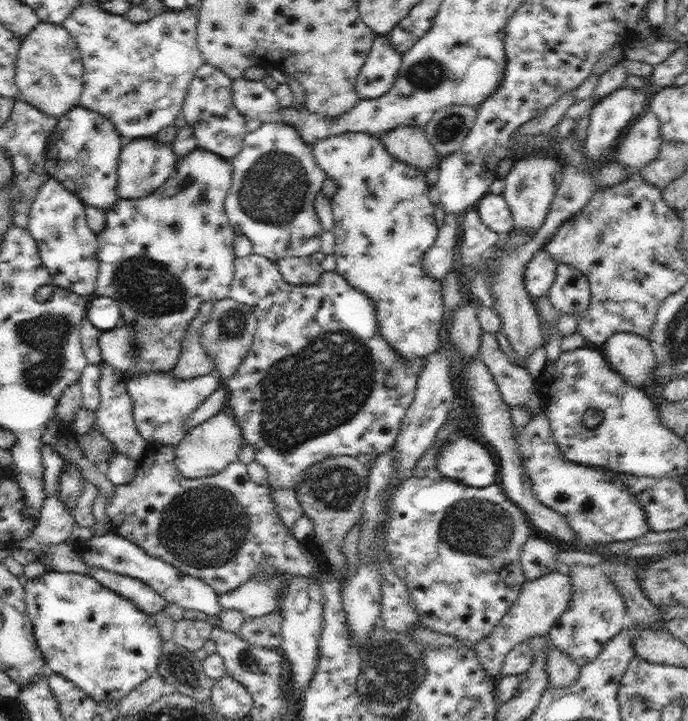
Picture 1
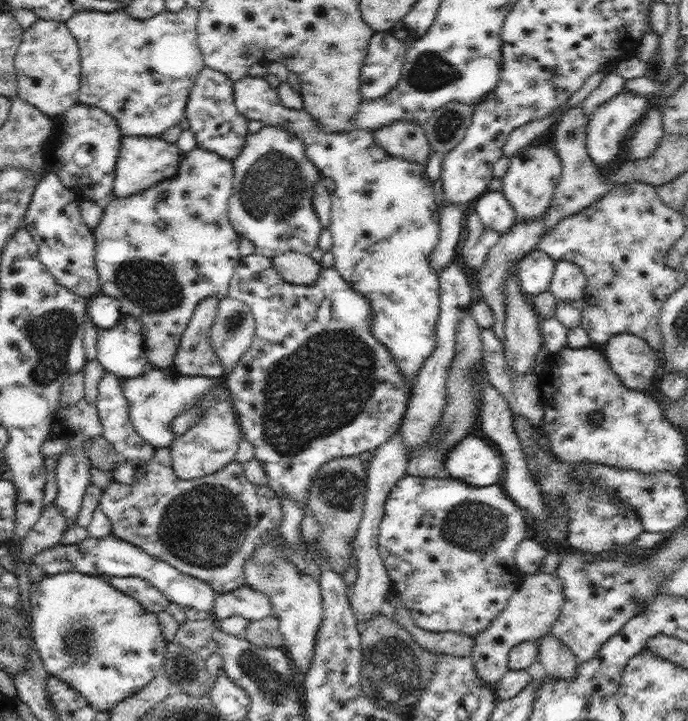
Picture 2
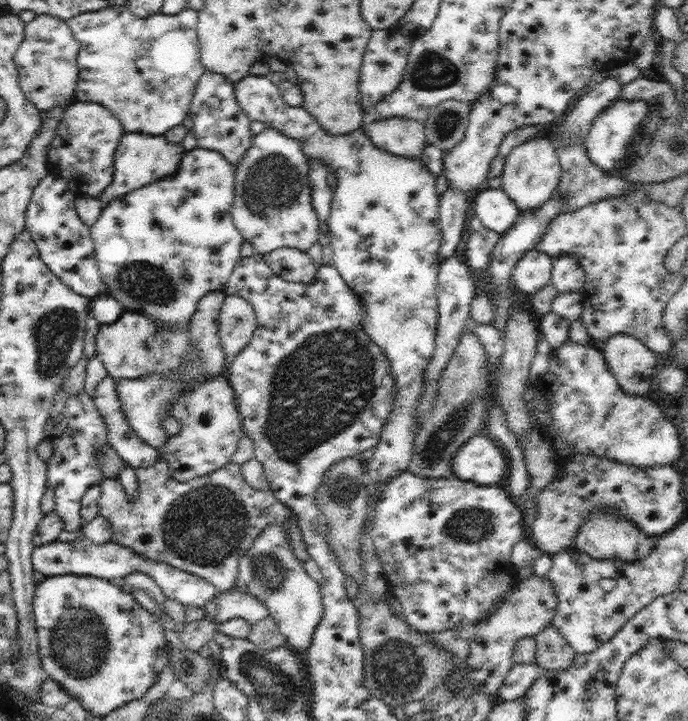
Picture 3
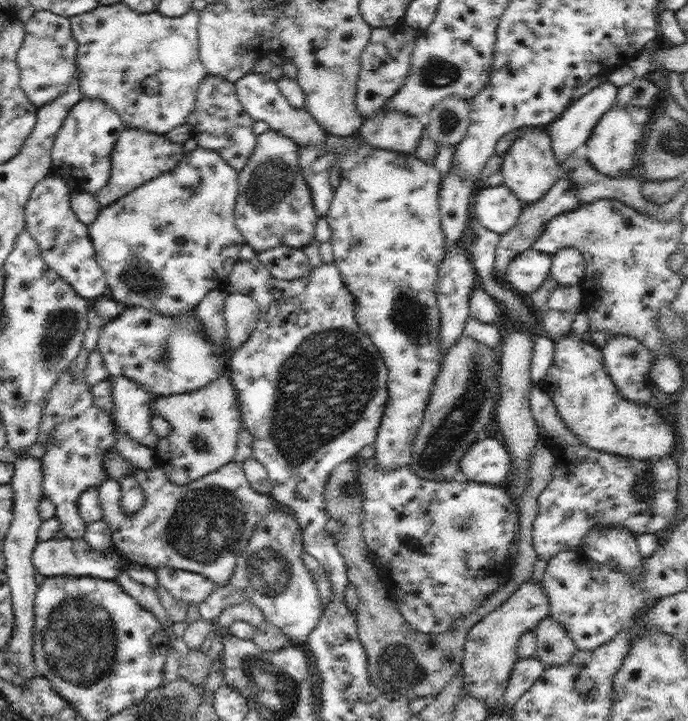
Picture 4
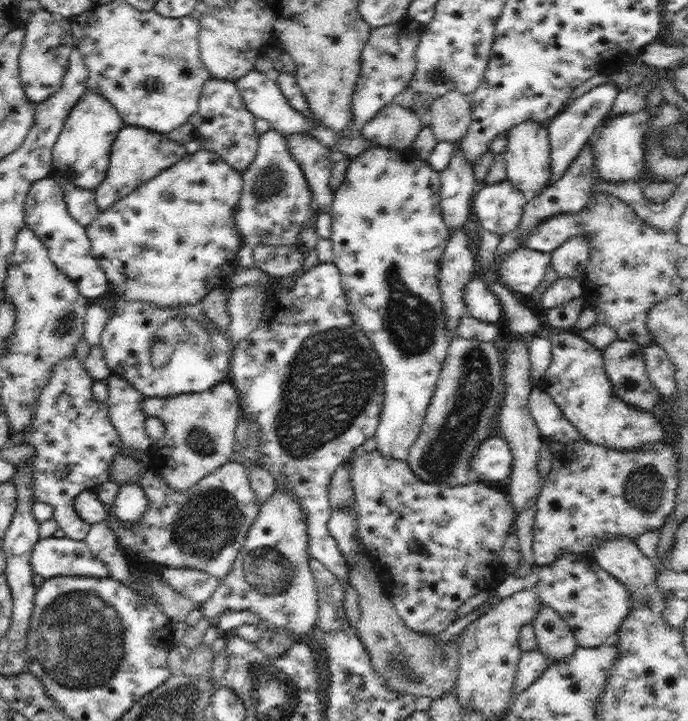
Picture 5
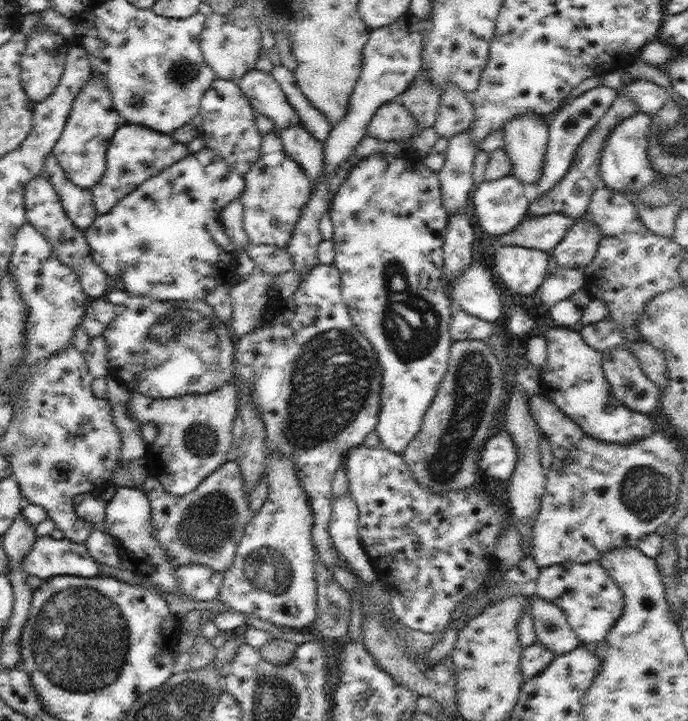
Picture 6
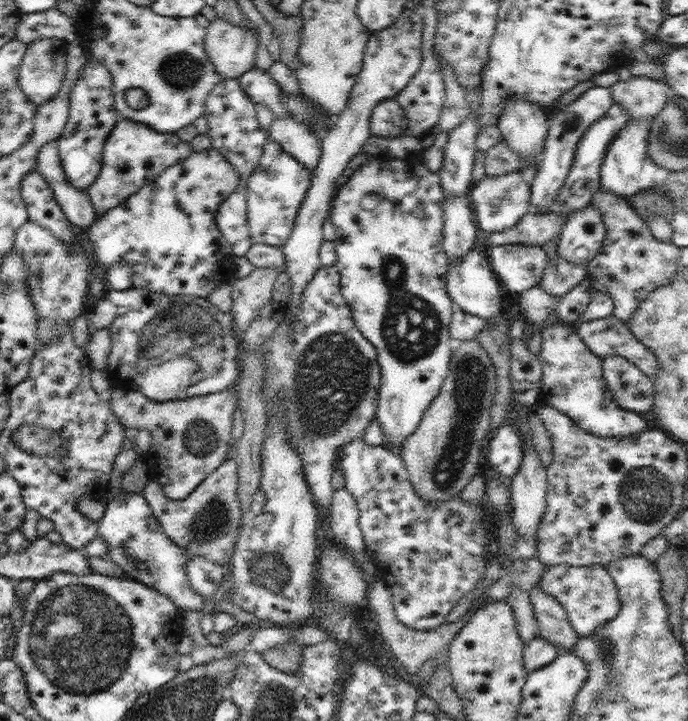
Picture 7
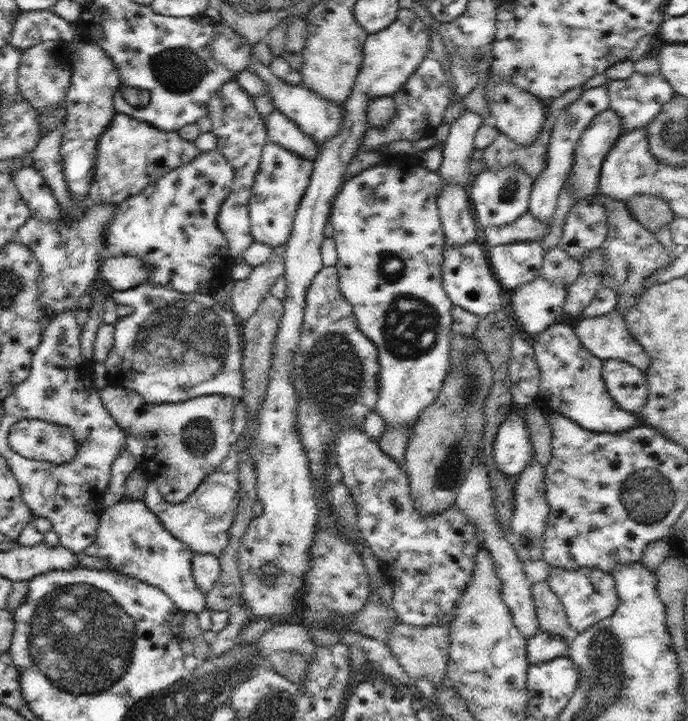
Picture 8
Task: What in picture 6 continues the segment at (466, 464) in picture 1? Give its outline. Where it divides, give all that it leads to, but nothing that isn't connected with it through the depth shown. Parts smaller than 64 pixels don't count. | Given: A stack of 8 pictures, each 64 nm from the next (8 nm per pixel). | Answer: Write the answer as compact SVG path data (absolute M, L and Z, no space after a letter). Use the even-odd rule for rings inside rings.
M502 430L500 434L491 436L483 447L478 462L479 476L508 480L515 470L517 461L518 454L514 440L507 430Z

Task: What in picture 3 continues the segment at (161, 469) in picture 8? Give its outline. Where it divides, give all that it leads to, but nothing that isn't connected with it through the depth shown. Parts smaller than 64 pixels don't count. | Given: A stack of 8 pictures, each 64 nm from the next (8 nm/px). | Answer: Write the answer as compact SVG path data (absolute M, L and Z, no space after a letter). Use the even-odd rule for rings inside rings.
M225 373L205 379L196 390L180 393L180 397L170 407L168 417L176 418L181 425L181 432L170 436L159 450L174 480L186 483L196 477L209 475L232 461L239 440L244 436L243 420L236 399Z

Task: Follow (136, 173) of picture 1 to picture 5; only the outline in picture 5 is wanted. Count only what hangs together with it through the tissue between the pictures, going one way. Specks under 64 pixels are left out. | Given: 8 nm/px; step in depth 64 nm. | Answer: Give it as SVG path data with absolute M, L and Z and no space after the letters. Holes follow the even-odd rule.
M132 125L120 129L112 145L106 177L102 184L94 190L98 210L100 212L108 210L119 198L124 198L143 182L158 176L164 169L176 164L187 153L185 145L170 140L167 133L159 133Z

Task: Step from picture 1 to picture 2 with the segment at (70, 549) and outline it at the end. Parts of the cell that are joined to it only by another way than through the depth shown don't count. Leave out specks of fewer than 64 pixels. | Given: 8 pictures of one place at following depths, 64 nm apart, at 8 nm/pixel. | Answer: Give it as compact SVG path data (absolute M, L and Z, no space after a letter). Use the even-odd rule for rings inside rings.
M102 576L116 589L121 590L124 594L138 599L146 611L149 613L160 613L166 611L169 600L158 590L152 586L148 580L138 576Z

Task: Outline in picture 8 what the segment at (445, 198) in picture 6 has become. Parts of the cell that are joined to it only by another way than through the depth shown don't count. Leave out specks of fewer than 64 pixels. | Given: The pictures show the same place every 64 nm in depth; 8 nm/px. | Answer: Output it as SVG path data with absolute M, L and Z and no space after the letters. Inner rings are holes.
M464 104L462 115L454 119L450 125L447 141L443 144L443 161L438 170L443 183L466 185L467 176L464 172L470 171L470 155L474 152L474 139L480 126L486 123L478 112L468 110Z

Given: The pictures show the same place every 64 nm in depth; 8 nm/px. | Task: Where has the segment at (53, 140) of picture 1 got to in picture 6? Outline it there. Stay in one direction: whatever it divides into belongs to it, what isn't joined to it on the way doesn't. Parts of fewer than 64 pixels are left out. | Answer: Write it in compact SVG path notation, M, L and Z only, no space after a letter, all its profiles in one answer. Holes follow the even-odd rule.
M92 71L76 95L66 126L52 150L52 155L58 159L58 165L64 169L66 176L80 188L90 189L100 181L106 169L106 151L110 139L114 138L118 127L126 123L114 108L110 94L103 75Z

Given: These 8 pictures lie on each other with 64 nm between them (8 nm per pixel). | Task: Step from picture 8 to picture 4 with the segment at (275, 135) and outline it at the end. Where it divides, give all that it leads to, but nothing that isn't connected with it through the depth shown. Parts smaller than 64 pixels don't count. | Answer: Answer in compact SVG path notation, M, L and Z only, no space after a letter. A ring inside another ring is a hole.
M300 146L300 166L305 181L311 190L314 208L319 217L326 216L330 203L333 200L334 191L328 179L329 170L314 170L313 163L321 154L316 147Z

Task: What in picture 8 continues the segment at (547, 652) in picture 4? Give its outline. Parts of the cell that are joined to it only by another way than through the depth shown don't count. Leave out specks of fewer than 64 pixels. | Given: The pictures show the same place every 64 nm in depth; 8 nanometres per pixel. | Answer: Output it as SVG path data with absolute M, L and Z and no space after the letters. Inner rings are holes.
M548 581L531 585L531 591L536 601L535 607L540 630L562 635L566 639L570 628L567 614L558 595L550 589Z

